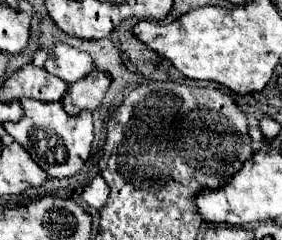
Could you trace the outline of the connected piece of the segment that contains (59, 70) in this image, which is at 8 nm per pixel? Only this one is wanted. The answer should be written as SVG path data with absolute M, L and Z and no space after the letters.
M56 42L48 50L48 58L44 62L44 68L50 74L72 84L72 82L88 76L94 70L94 64L86 52L78 52L76 48L68 46L64 42Z

